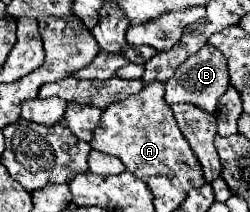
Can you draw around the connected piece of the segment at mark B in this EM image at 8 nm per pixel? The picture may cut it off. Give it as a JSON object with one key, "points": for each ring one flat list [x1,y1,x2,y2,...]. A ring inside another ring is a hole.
{"points":[[205,44,195,56,189,56,175,70,171,80,165,84,165,100,169,104,177,104,177,102,199,104,199,108,203,108,205,112,215,112,217,100,219,100,219,96,223,96,227,86,229,86,229,72,227,72,225,56,217,48]]}

